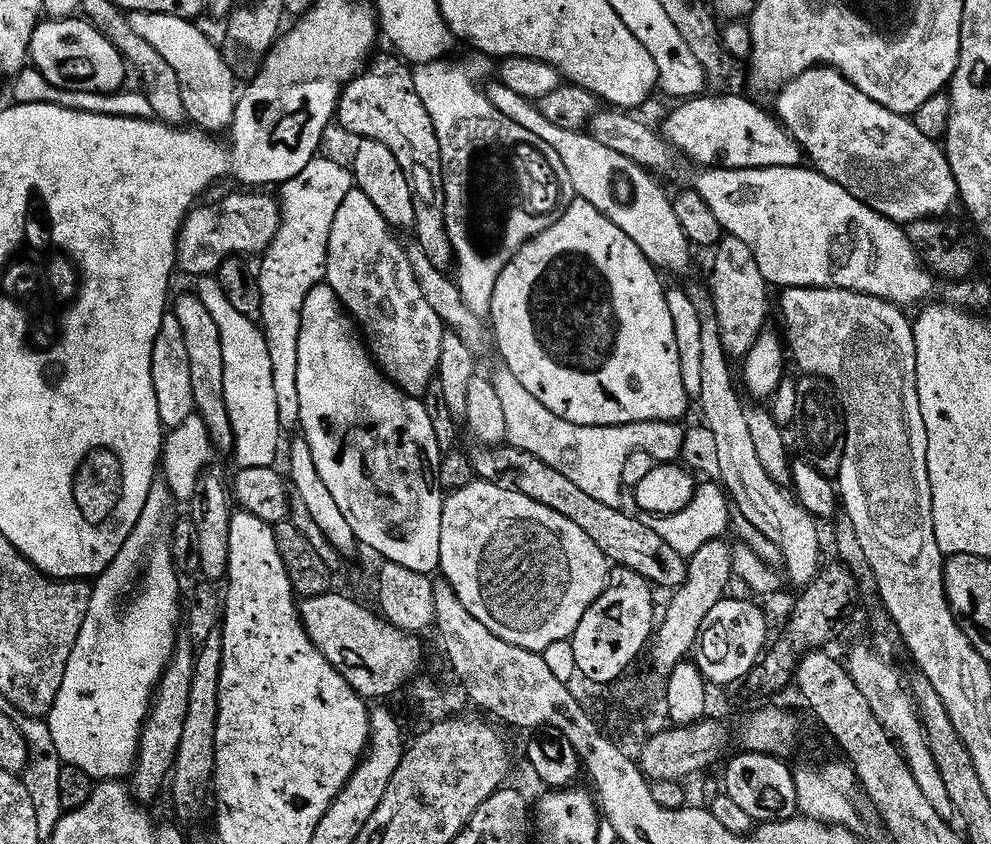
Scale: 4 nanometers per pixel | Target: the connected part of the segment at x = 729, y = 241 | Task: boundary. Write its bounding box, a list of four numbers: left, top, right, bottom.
[710,235,770,360]

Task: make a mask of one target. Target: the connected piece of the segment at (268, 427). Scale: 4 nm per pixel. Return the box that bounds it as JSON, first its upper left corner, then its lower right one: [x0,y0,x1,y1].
[194,275,282,469]

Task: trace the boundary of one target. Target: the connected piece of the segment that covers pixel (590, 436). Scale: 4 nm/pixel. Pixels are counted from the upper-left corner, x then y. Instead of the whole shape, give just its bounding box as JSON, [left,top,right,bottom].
[491,368,686,507]

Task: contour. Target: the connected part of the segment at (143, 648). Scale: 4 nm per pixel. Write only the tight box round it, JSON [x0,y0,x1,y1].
[46,478,182,782]

